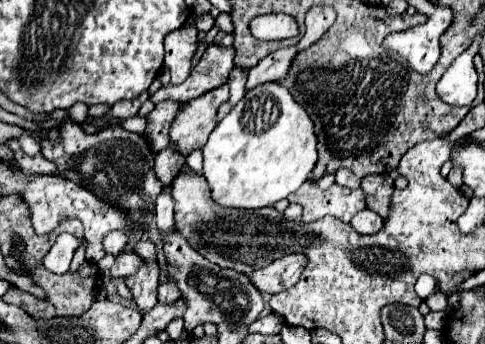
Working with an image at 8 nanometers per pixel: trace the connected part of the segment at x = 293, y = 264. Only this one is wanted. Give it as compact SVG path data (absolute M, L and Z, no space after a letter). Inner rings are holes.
M287 254L273 264L251 272L249 276L261 294L277 294L291 288L299 280L305 264L307 260L303 254Z

